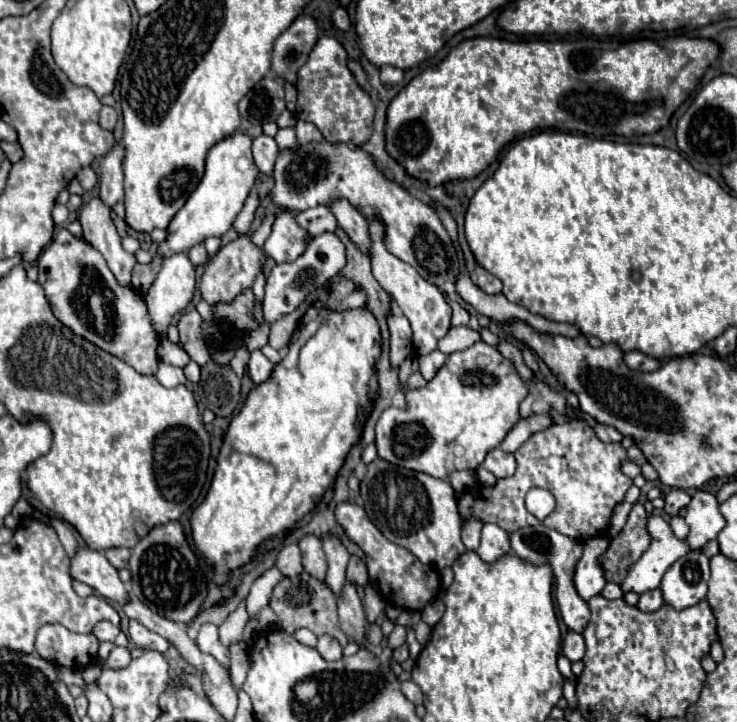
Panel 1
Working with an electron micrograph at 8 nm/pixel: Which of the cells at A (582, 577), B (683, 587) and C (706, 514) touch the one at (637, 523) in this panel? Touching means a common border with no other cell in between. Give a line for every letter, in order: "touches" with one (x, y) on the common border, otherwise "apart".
A: touches (599, 561)
B: apart
C: apart

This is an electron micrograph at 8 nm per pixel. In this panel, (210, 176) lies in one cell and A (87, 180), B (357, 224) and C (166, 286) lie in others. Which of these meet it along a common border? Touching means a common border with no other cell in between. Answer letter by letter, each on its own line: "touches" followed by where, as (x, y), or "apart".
A: apart
B: apart
C: touches (174, 254)

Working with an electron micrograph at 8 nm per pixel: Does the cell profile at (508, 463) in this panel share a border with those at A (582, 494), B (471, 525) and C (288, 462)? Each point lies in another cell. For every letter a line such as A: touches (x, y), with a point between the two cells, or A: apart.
A: touches (515, 469)
B: apart
C: apart

